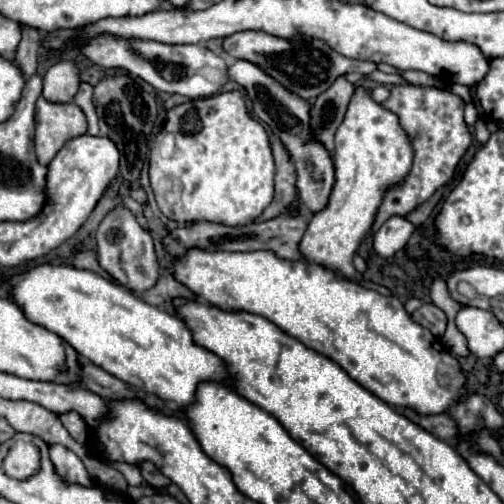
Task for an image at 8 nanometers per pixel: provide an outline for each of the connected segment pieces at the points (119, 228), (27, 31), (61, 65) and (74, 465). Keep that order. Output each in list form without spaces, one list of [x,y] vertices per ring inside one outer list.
[[[116,206],[114,210],[110,210],[98,226],[96,242],[98,242],[100,266],[120,286],[128,288],[130,292],[146,292],[154,288],[154,284],[158,282],[158,260],[154,252],[154,240],[146,230],[142,230],[142,226],[134,220],[130,210],[122,206]]]
[[[24,26],[22,28],[22,40],[18,44],[16,50],[16,64],[22,68],[22,72],[30,78],[36,74],[36,58],[38,58],[38,40],[42,38],[42,32],[38,28],[32,26]]]
[[[56,62],[46,72],[42,96],[48,102],[66,104],[66,102],[72,102],[74,94],[78,92],[78,84],[80,84],[80,72],[78,72],[76,64],[74,62]]]
[[[56,444],[50,446],[50,460],[54,464],[56,474],[66,482],[66,484],[80,484],[80,486],[90,486],[90,474],[86,472],[82,460],[68,448]]]

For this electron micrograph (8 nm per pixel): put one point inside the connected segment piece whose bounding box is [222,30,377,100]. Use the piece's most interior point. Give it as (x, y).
(306, 66)

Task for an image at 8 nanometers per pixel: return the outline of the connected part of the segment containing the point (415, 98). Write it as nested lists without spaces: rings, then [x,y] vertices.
[[[400,84],[400,86],[392,88],[392,94],[384,102],[384,108],[390,108],[392,112],[398,114],[402,128],[412,138],[416,156],[414,156],[414,166],[412,166],[408,178],[402,184],[394,186],[386,194],[380,210],[378,210],[376,222],[372,226],[374,232],[394,214],[398,214],[398,216],[410,214],[418,204],[426,202],[440,186],[444,186],[452,178],[462,154],[468,150],[468,146],[472,142],[472,136],[464,122],[462,98],[454,96],[448,90]]]

